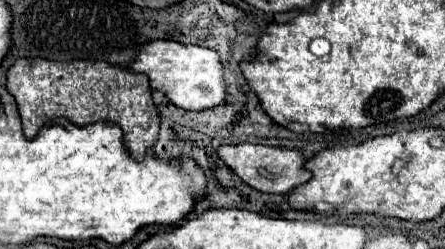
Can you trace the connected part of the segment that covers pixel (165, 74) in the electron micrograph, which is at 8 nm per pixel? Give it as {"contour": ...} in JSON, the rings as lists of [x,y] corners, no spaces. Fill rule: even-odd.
{"contour":[[[173,40],[147,42],[139,48],[135,60],[127,64],[127,70],[145,74],[149,78],[151,90],[163,92],[169,102],[183,110],[207,110],[223,104],[227,98],[219,54],[195,44],[179,44]]]}

